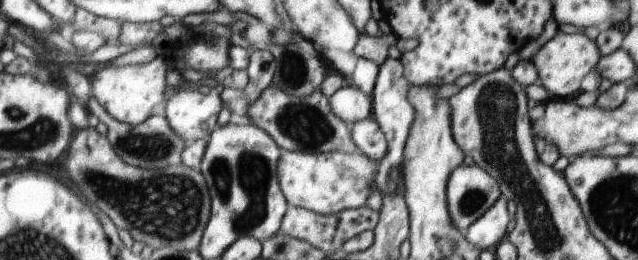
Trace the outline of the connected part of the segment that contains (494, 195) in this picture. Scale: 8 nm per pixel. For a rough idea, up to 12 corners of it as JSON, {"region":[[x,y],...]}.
{"region":[[464,165],[448,184],[453,224],[468,229],[501,197],[481,167]]}

